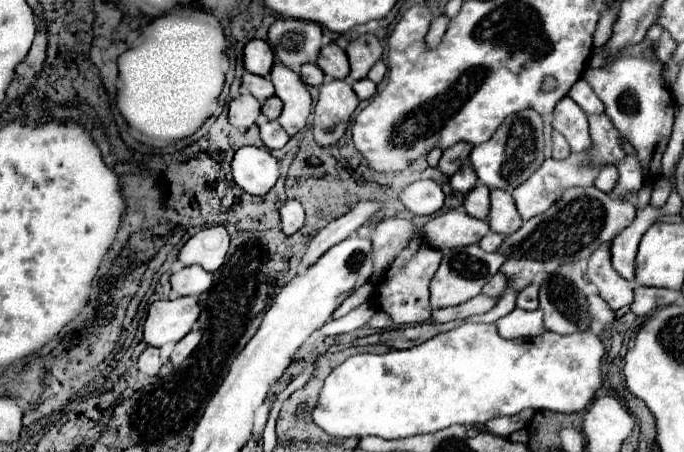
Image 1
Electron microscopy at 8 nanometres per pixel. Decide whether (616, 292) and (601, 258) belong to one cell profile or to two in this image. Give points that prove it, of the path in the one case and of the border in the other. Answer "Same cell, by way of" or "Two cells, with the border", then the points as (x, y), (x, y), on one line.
Same cell, by way of (612, 279)

